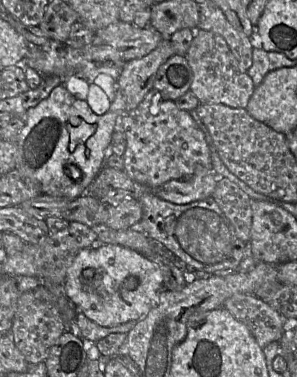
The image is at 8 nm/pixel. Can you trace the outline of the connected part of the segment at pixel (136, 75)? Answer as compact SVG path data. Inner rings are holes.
M163 38L148 55L122 65L117 84L124 97L125 112L136 108L145 95L153 89L159 67L175 54L170 39Z

